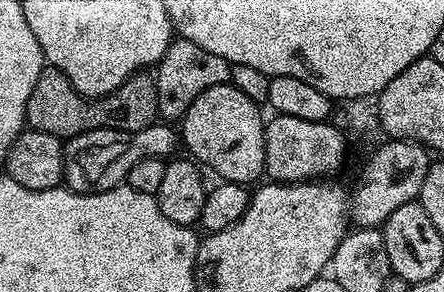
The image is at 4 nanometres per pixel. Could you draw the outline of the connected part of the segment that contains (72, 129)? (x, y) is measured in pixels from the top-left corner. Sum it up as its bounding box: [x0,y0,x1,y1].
[26,68,159,140]

